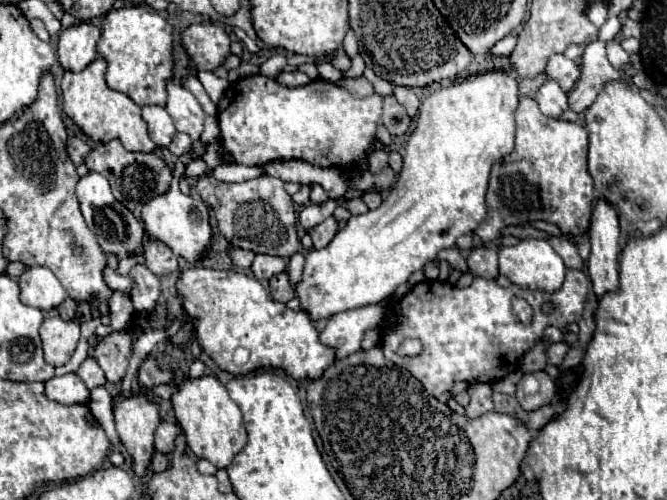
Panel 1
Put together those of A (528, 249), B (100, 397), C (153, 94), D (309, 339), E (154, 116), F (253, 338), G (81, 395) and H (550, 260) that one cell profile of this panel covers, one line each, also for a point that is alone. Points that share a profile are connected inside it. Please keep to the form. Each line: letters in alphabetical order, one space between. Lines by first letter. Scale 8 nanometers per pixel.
A H
B
C
D F
E
G

